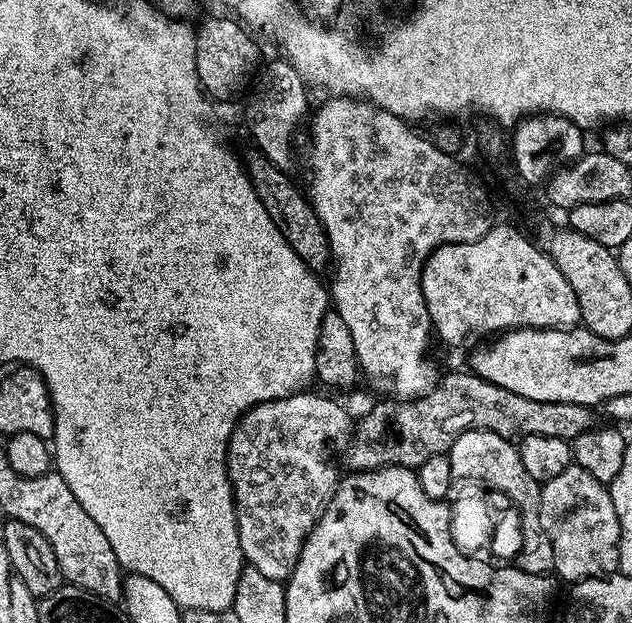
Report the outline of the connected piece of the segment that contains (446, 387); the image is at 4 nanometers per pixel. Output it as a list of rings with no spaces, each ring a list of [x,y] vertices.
[[[466,372],[466,374],[445,374],[442,373],[438,377],[435,385],[427,391],[423,396],[411,398],[408,400],[388,400],[389,402],[377,402],[365,415],[361,418],[361,423],[356,423],[355,429],[352,431],[351,437],[348,439],[345,450],[345,462],[349,465],[350,471],[358,470],[377,470],[380,466],[408,466],[416,468],[423,464],[423,460],[427,460],[431,456],[439,456],[440,454],[448,454],[451,444],[459,435],[468,430],[486,430],[487,432],[495,432],[499,436],[510,440],[520,440],[527,436],[559,436],[566,440],[577,438],[583,432],[592,430],[595,425],[593,419],[594,411],[588,406],[580,406],[579,404],[567,404],[566,402],[540,402],[539,400],[527,400],[527,396],[519,396],[515,392],[507,392],[507,388],[499,388],[499,384],[491,384],[487,380],[483,380],[479,375]]]

